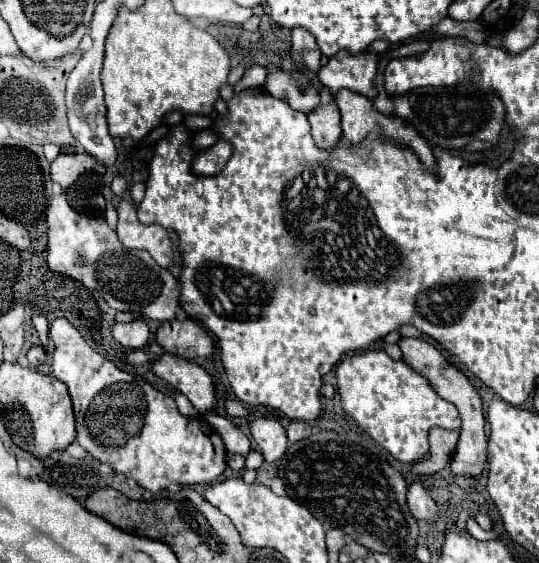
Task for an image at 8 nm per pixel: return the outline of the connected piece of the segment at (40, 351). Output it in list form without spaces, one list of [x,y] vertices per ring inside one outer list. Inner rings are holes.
[[[41,345],[31,347],[31,349],[29,349],[29,353],[27,353],[27,359],[29,359],[29,365],[37,369],[39,365],[43,365],[43,363],[45,363],[45,359],[47,359],[47,351],[45,351]]]

